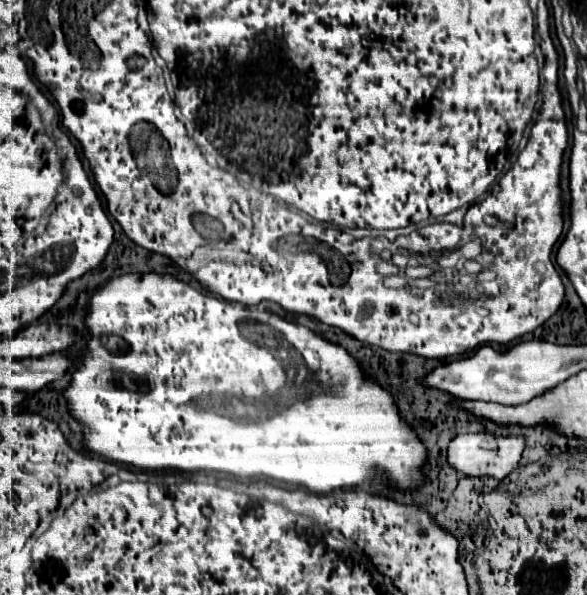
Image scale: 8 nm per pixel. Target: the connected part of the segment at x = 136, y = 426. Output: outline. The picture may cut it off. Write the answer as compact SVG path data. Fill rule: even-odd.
M157 273L113 277L107 285L97 289L95 295L91 297L91 305L89 305L89 313L85 321L91 331L89 351L87 355L77 359L79 367L73 371L73 383L65 391L65 397L69 401L71 415L83 425L85 445L89 447L89 451L109 461L129 463L129 465L133 463L139 469L171 467L171 469L181 469L181 471L211 471L211 473L225 473L225 475L231 473L235 477L247 477L247 479L263 477L263 479L303 485L305 489L313 493L329 493L335 489L349 489L349 487L357 487L361 483L373 483L373 481L377 483L387 481L387 483L399 485L401 489L409 489L409 487L419 487L425 481L421 473L421 467L425 463L425 453L427 453L425 445L417 439L411 427L407 427L401 421L391 395L385 389L381 389L379 383L371 381L361 371L359 363L343 347L335 347L333 343L309 331L307 327L285 321L267 311L257 311L257 309L253 311L239 303L229 303L225 299L197 291L191 285L177 281L171 275L157 275ZM215 391L241 391L241 393L239 397L215 397ZM309 401L317 401L317 407L321 403L323 413L321 415L317 413L315 419L311 419L311 413L307 409Z

